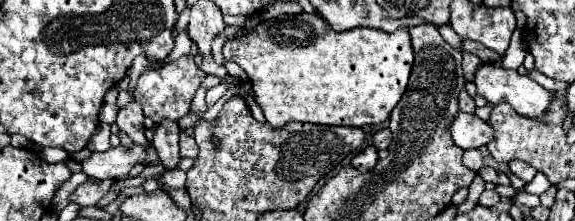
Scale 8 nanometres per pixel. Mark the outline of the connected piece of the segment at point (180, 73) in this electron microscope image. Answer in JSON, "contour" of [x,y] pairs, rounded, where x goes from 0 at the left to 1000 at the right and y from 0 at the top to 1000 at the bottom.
{"contour":[[[323,244],[317,262],[310,262],[299,290],[289,290],[275,317],[257,317],[240,353],[237,407],[233,407],[233,452],[247,480],[250,516],[257,534],[264,534],[271,561],[285,534],[299,534],[299,543],[313,543],[317,525],[327,516],[330,498],[330,462],[337,443],[337,416],[348,389],[355,326],[341,299],[337,253]]]}

